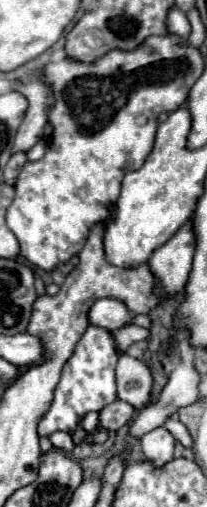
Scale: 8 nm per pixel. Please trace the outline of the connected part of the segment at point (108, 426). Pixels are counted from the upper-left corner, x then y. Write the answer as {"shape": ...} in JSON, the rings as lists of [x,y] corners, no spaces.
{"shape":[[[115,400],[107,406],[103,406],[103,410],[99,412],[99,426],[105,430],[117,432],[125,424],[129,424],[133,414],[135,414],[135,408],[131,404],[123,402],[123,400]]]}

